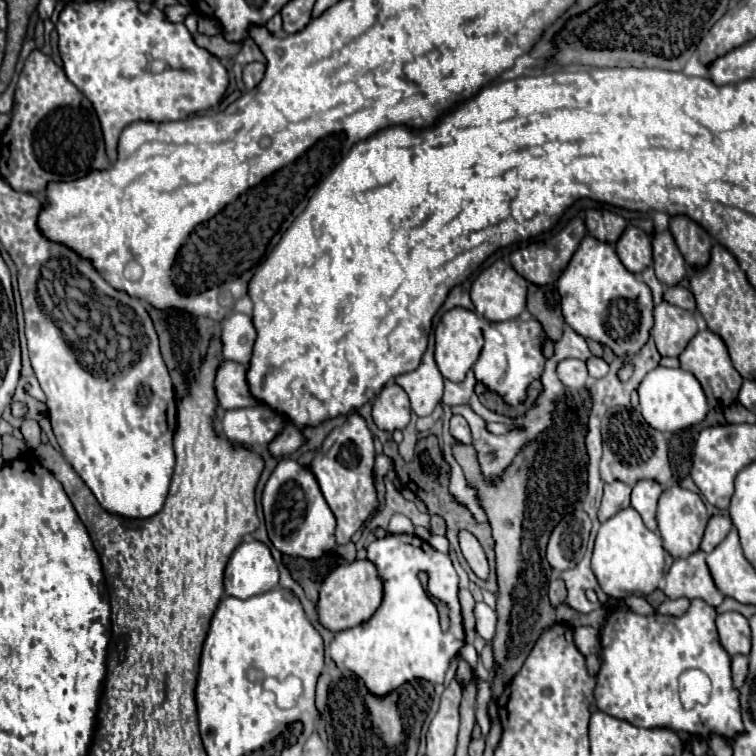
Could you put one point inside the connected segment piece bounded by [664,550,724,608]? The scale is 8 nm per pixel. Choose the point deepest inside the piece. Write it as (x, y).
(689, 578)

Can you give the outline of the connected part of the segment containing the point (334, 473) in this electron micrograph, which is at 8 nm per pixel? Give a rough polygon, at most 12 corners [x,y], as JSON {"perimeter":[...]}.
{"perimeter":[[352,414],[310,470],[336,516],[336,540],[378,510],[374,440]]}

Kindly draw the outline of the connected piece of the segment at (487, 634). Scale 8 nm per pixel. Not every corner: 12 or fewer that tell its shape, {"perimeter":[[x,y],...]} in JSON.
{"perimeter":[[478,602],[476,632],[490,642],[496,630],[496,612]]}

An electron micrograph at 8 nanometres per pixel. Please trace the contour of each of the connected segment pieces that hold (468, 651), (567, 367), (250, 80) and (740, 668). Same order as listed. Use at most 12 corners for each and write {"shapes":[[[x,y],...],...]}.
{"shapes":[[[472,644],[462,646],[460,658],[476,668],[478,652]],[[576,358],[558,362],[564,386],[580,390],[588,378],[586,364]],[[252,62],[244,68],[244,84],[254,90],[266,66]],[[746,656],[732,658],[734,688],[742,686],[748,674]]]}

